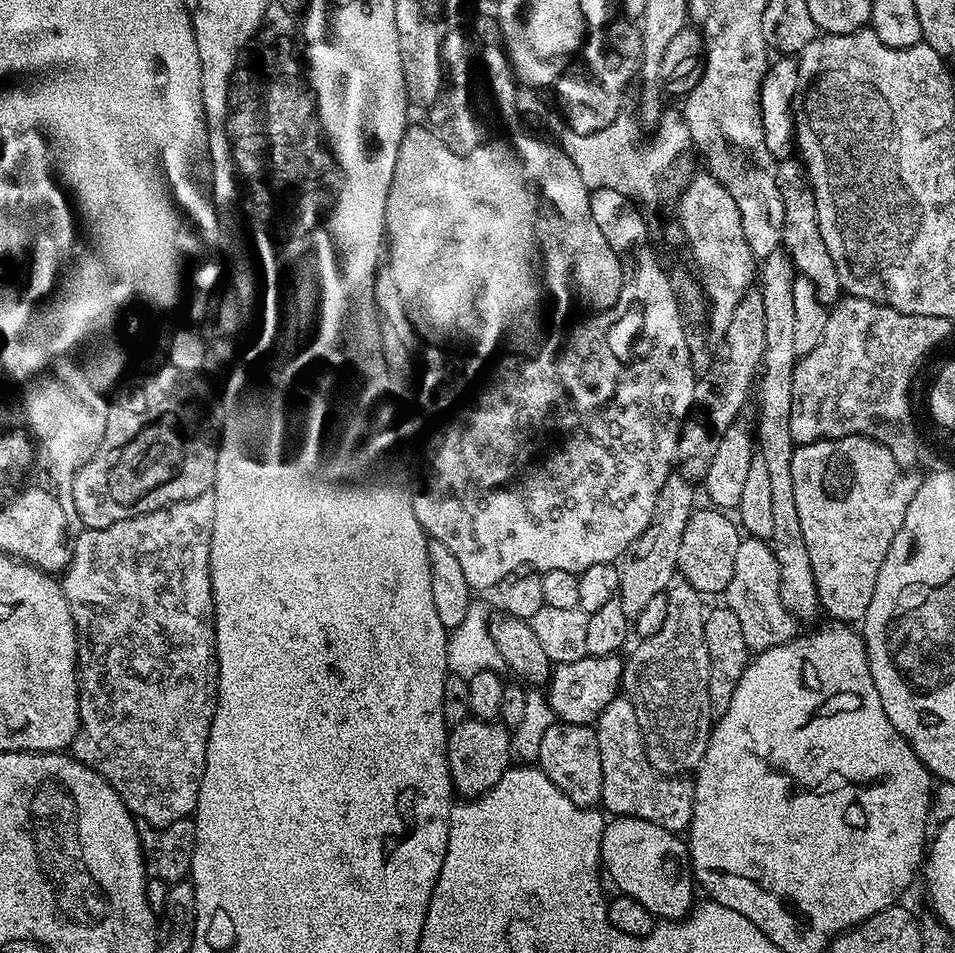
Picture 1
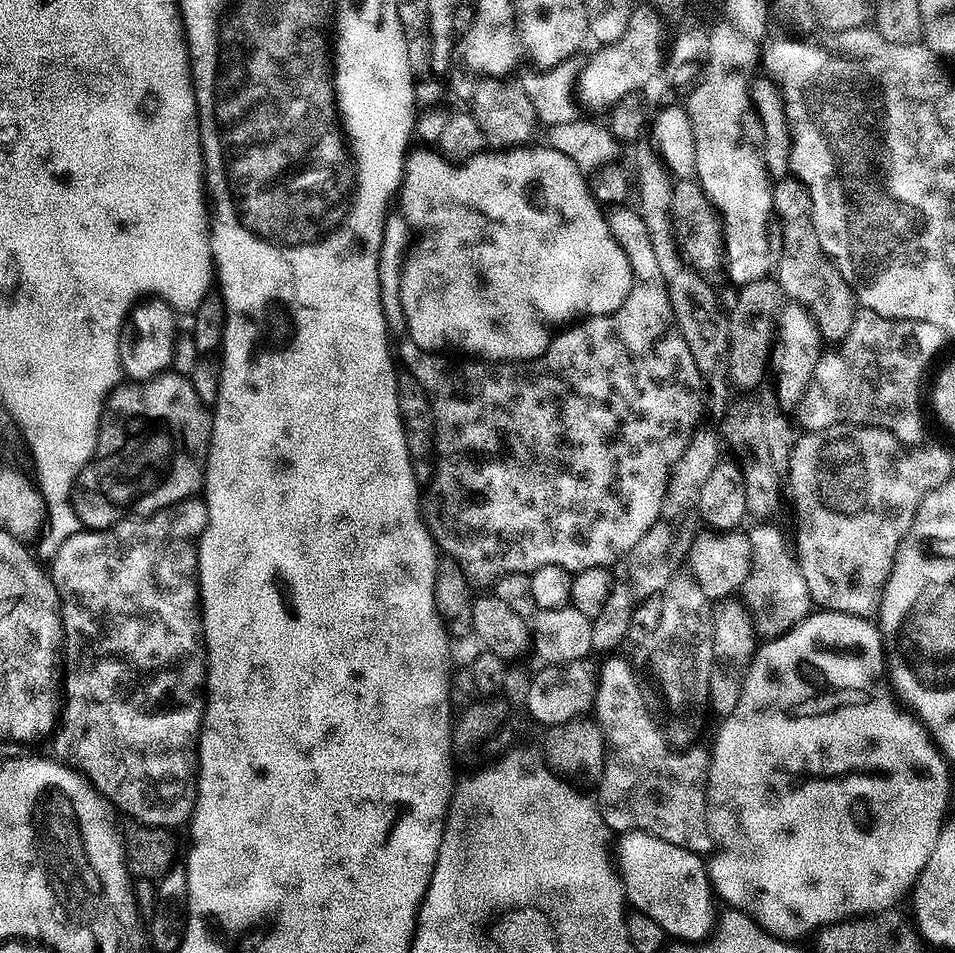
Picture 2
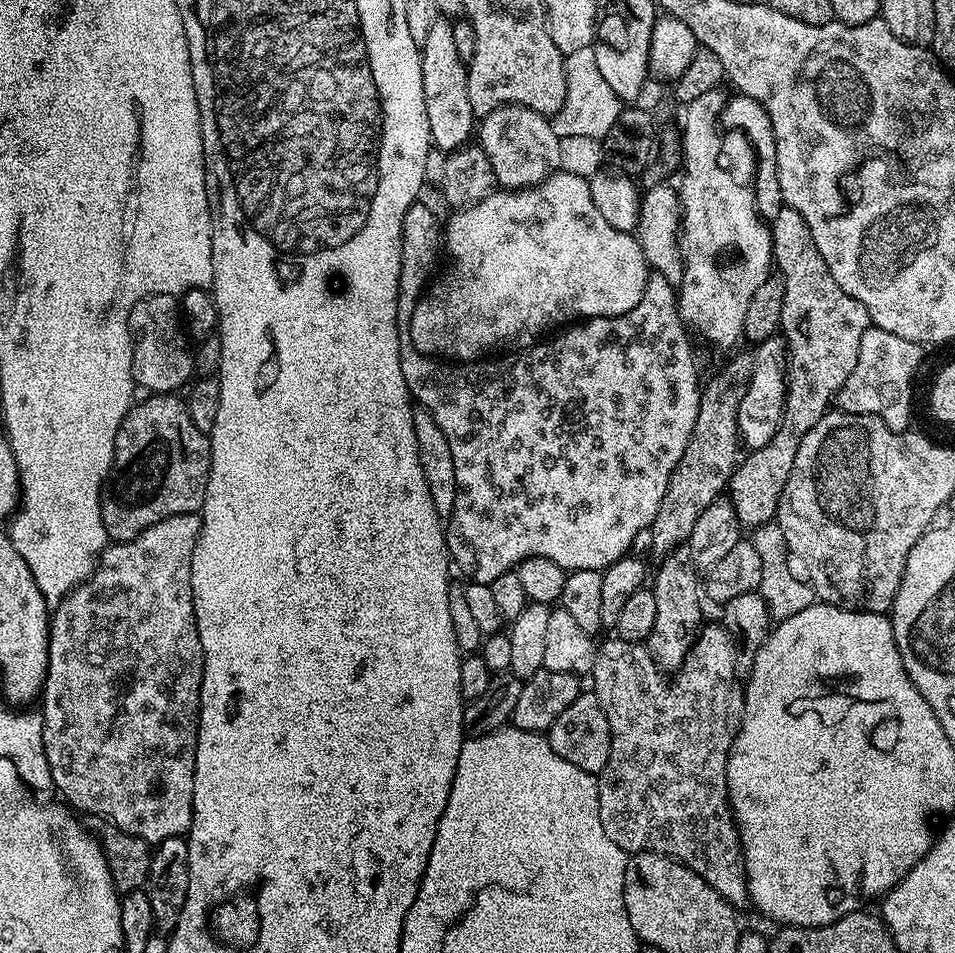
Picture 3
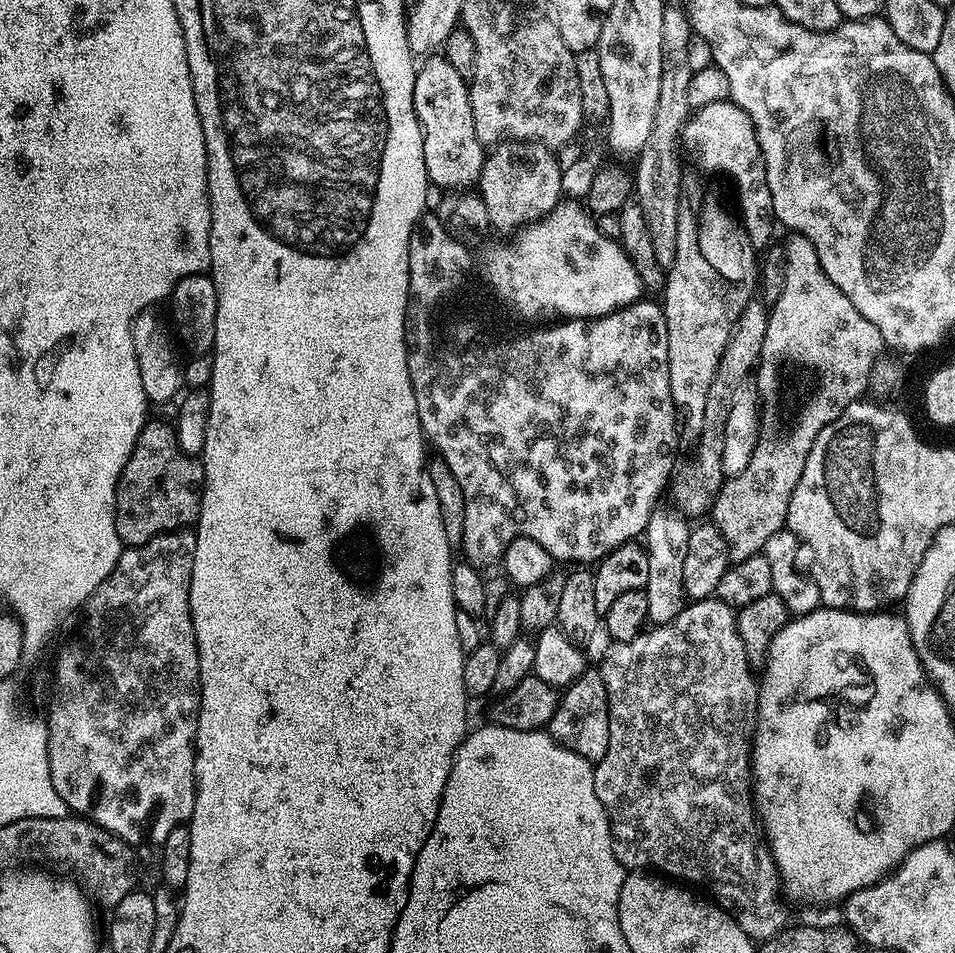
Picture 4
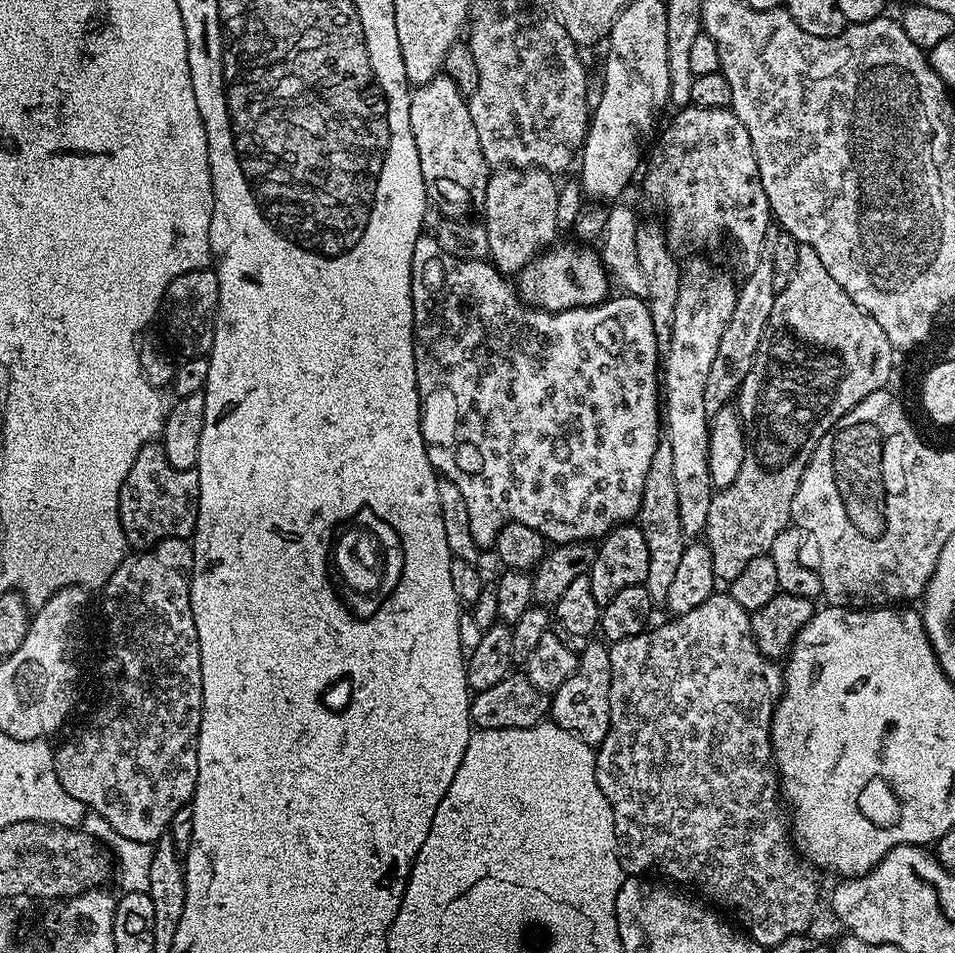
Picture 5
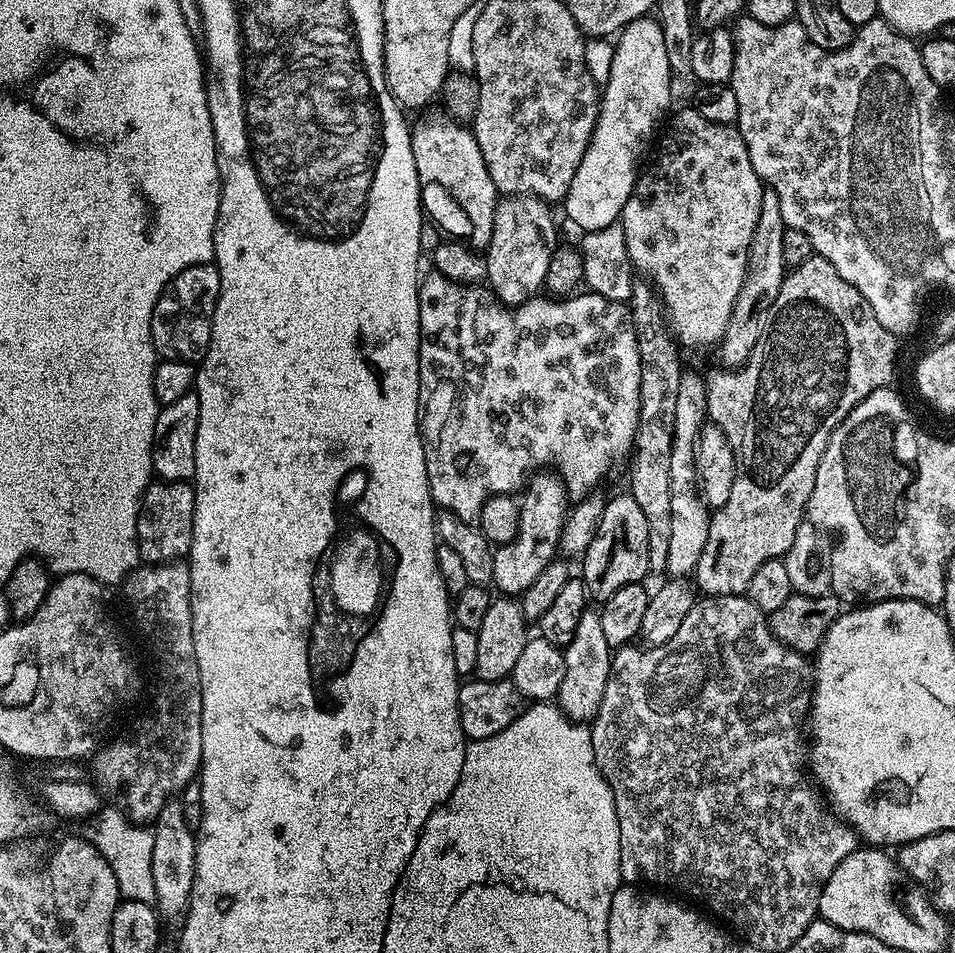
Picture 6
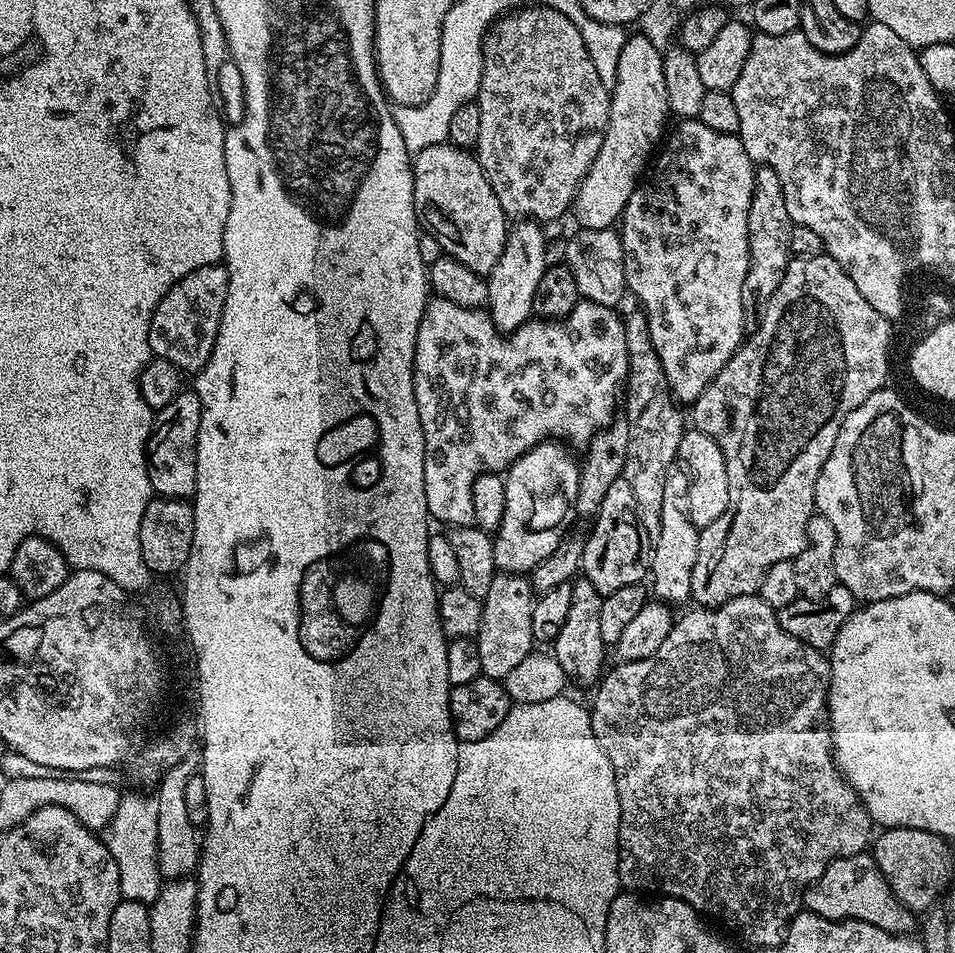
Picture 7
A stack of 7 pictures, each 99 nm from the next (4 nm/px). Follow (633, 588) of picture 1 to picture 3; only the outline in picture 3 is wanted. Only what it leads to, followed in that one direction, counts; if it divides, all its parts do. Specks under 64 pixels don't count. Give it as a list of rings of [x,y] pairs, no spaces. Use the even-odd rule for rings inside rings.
[[[748,354],[734,357],[709,384],[707,381],[703,385],[698,418],[694,418],[694,430],[690,430],[690,442],[686,442],[686,450],[672,471],[666,494],[662,494],[662,506],[658,506],[658,514],[650,525],[652,552],[656,558],[669,556],[687,545],[698,516],[729,487],[732,473],[738,467],[736,411],[751,378],[752,359]]]

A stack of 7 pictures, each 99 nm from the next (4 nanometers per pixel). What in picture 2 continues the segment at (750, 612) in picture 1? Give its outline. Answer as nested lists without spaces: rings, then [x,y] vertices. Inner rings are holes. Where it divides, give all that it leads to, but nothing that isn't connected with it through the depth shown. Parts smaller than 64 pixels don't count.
[[[756,522],[753,528],[747,529],[750,538],[750,574],[746,574],[746,582],[742,589],[742,599],[745,606],[752,614],[752,621],[756,626],[757,637],[764,640],[772,640],[775,636],[781,636],[789,632],[795,624],[802,622],[813,611],[812,595],[806,586],[806,578],[802,578],[802,570],[796,564],[793,549],[790,547],[790,540],[784,537],[780,528],[775,528],[772,522]]]

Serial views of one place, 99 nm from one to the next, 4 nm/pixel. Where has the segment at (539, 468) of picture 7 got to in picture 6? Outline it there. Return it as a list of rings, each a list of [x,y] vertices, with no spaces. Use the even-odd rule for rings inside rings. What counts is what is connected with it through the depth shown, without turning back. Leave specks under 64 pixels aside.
[[[542,474],[533,479],[523,496],[524,500],[519,501],[520,533],[509,544],[499,545],[492,553],[492,584],[497,593],[508,598],[523,596],[526,590],[530,590],[530,586],[534,586],[538,574],[542,574],[542,570],[546,570],[546,566],[557,559],[562,526],[570,511],[570,497],[564,481],[554,474]]]

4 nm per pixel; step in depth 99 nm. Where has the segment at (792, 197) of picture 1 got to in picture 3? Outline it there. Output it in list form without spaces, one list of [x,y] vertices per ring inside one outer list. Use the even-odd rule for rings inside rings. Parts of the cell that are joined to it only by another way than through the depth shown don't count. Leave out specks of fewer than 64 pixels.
[[[787,206],[778,210],[778,214],[770,221],[770,231],[774,268],[785,282],[785,301],[782,302],[779,331],[784,334],[784,340],[788,343],[787,388],[777,432],[766,446],[749,451],[748,457],[745,460],[743,457],[732,473],[730,499],[741,525],[748,530],[755,530],[775,517],[786,478],[790,478],[790,470],[794,470],[794,454],[798,454],[802,438],[806,438],[806,434],[810,434],[810,430],[814,430],[814,426],[818,426],[821,418],[833,407],[836,391],[844,385],[846,378],[850,378],[850,370],[854,370],[858,362],[858,346],[862,346],[862,334],[870,327],[868,307],[845,294],[842,286],[834,282],[834,274],[830,274],[826,266],[826,258],[822,258],[818,246],[814,246],[814,234],[810,234],[810,226],[806,226],[806,218],[802,218],[798,210]]]

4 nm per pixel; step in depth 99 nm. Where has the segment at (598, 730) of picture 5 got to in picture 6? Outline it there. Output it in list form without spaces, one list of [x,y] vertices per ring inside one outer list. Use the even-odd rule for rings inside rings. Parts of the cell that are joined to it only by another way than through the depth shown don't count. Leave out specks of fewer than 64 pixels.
[[[588,610],[582,614],[567,642],[568,648],[563,649],[566,674],[562,674],[558,707],[573,722],[591,722],[602,706],[602,694],[606,694],[606,682],[612,673],[614,655],[614,649],[604,637],[599,611]]]

